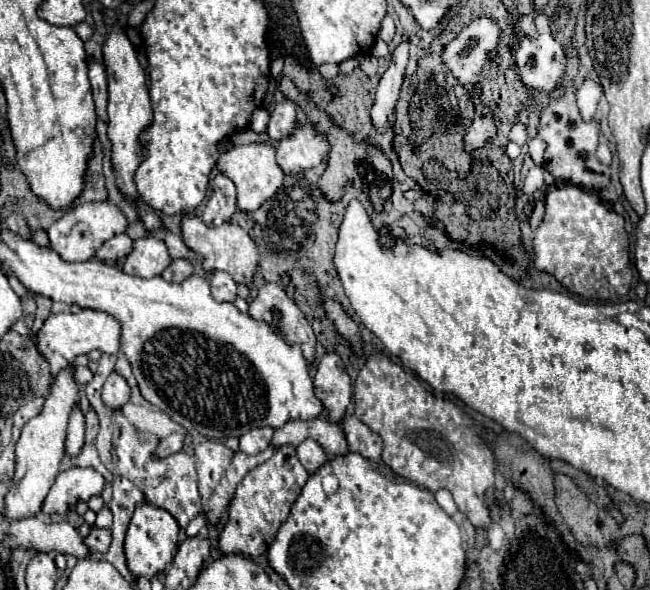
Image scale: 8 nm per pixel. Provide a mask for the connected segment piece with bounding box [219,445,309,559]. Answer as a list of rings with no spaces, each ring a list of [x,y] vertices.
[[[281,445],[271,459],[251,469],[237,485],[237,493],[229,505],[229,519],[221,531],[219,549],[229,553],[243,553],[251,559],[263,555],[273,543],[277,529],[285,523],[293,501],[299,497],[301,487],[309,479],[309,473],[299,463],[293,445]]]

